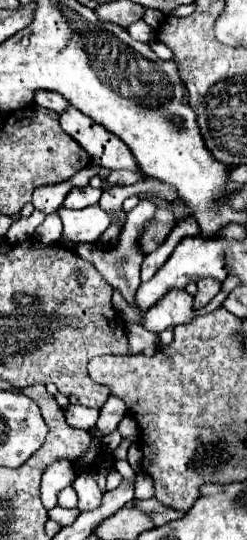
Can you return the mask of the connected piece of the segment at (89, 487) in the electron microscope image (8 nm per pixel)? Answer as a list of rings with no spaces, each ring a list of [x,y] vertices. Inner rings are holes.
[[[80,474],[74,482],[72,488],[78,494],[78,510],[86,512],[86,510],[94,510],[102,504],[102,490],[98,488],[96,480],[90,474]]]

